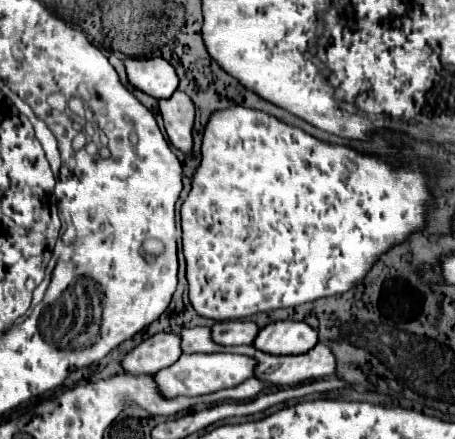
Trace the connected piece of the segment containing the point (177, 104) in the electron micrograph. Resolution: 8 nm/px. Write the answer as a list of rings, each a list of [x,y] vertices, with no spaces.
[[[176,90],[170,98],[160,100],[160,112],[170,144],[182,152],[192,150],[192,126],[194,126],[194,102],[182,90]]]

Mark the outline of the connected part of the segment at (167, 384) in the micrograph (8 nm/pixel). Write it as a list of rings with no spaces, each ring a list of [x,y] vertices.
[[[182,354],[178,362],[156,372],[156,384],[166,398],[174,396],[202,396],[216,390],[238,386],[256,374],[256,360],[240,354]]]

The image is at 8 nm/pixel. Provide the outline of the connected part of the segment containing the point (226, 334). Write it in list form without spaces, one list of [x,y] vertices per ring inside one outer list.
[[[228,320],[212,326],[212,338],[224,346],[232,344],[252,344],[260,328],[248,320]]]

